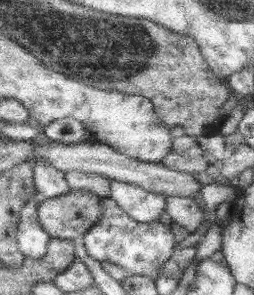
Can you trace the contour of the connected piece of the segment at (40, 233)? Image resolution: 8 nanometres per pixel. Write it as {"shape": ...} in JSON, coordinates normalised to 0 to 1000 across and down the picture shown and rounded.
{"shape":[[[122,671],[87,695],[71,753],[67,824],[75,851],[98,868],[154,878],[185,858],[201,800],[157,766],[146,725],[146,678]]]}

